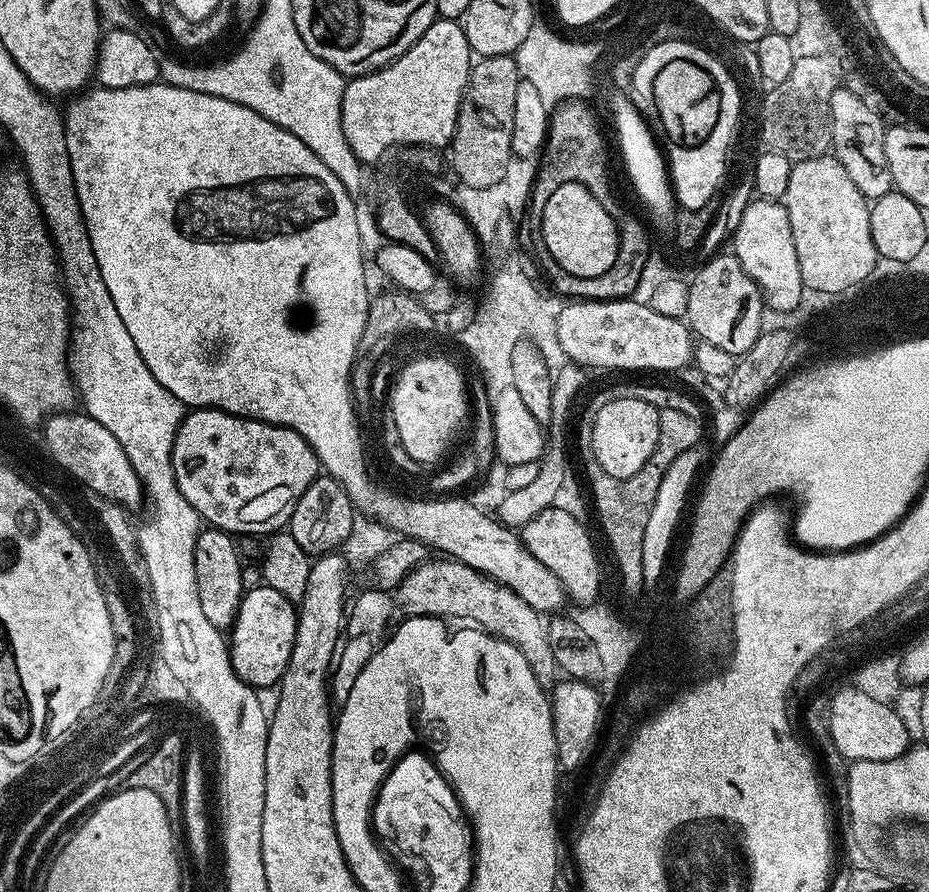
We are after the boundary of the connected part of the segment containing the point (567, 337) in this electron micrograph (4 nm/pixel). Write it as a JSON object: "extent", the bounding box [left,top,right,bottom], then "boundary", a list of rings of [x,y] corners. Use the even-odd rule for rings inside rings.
{"extent":[556,298,694,372],"boundary":[[[635,298],[568,302],[557,311],[556,337],[560,352],[585,370],[626,368],[672,372],[693,361],[694,333],[688,324],[678,317],[658,314],[650,304],[640,304]]]}

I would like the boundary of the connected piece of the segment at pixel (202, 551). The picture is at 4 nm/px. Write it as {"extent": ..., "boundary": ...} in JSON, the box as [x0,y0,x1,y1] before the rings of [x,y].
{"extent":[194,526,246,630],"boundary":[[[208,526],[198,534],[198,542],[194,546],[194,578],[198,582],[198,603],[202,606],[204,617],[221,630],[231,629],[240,609],[240,599],[246,591],[240,552],[232,540],[235,539],[229,533]]]}

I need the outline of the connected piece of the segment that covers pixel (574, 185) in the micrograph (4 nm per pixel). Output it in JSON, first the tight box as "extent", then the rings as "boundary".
{"extent":[538,181,622,279],"boundary":[[[577,181],[558,186],[547,199],[538,221],[538,234],[544,238],[547,255],[552,256],[562,270],[586,279],[611,270],[619,256],[622,239],[616,220],[603,209],[589,188]]]}

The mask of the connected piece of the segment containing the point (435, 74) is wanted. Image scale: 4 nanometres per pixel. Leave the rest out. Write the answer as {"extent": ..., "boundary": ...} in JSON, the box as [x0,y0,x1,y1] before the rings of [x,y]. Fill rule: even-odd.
{"extent":[342,19,474,165],"boundary":[[[436,19],[393,64],[378,69],[365,76],[351,77],[345,83],[342,94],[342,130],[350,150],[365,165],[386,157],[403,145],[447,149],[455,134],[456,119],[462,102],[468,74],[472,70],[474,53],[466,42],[463,23],[459,20]]]}

